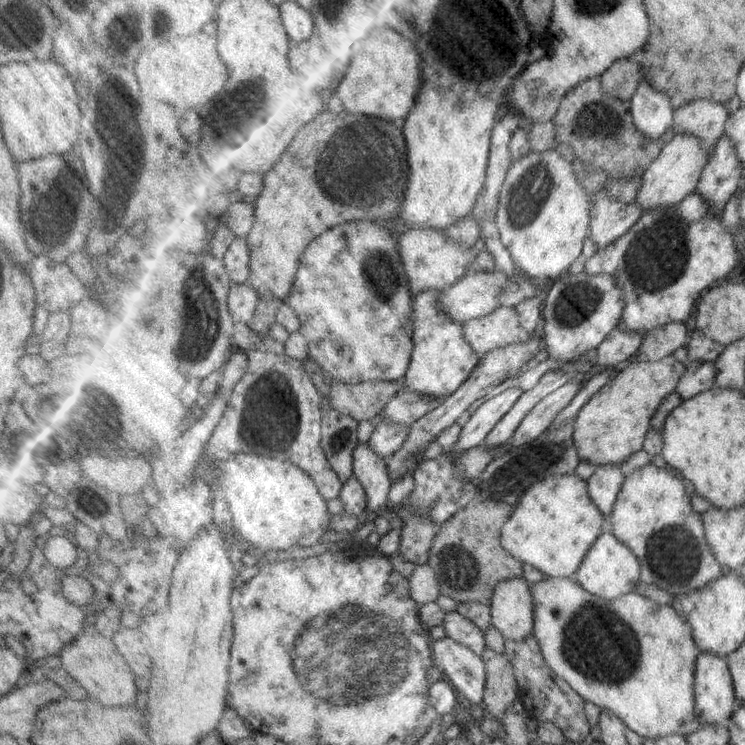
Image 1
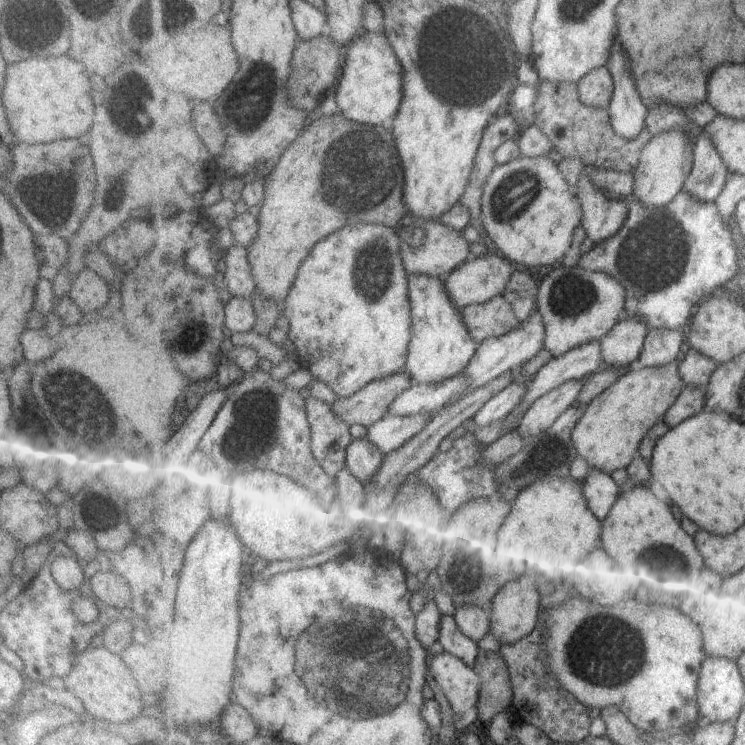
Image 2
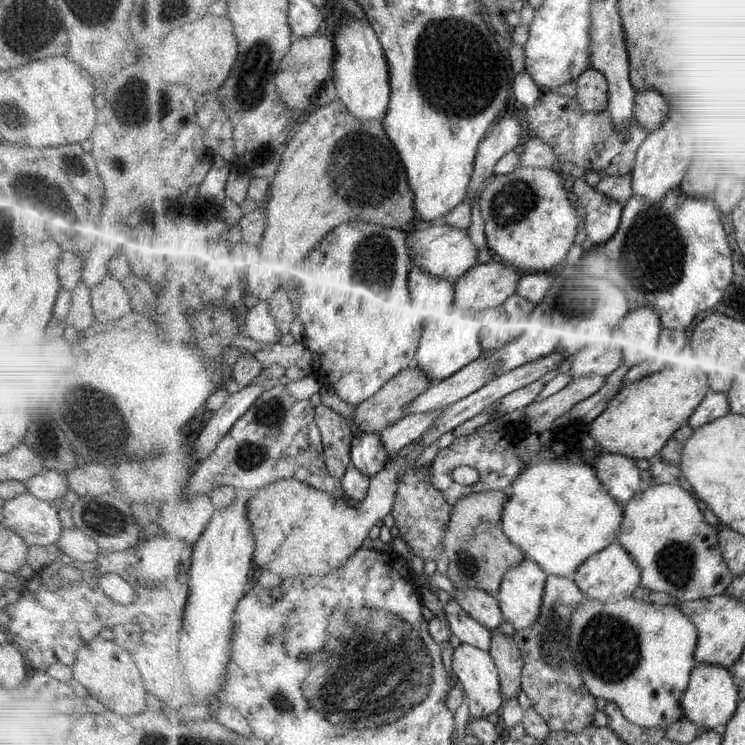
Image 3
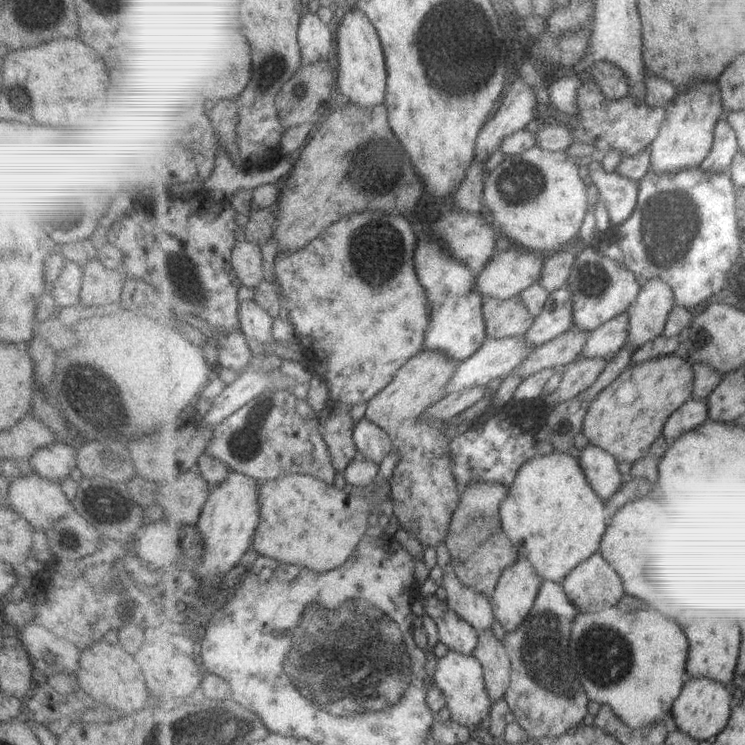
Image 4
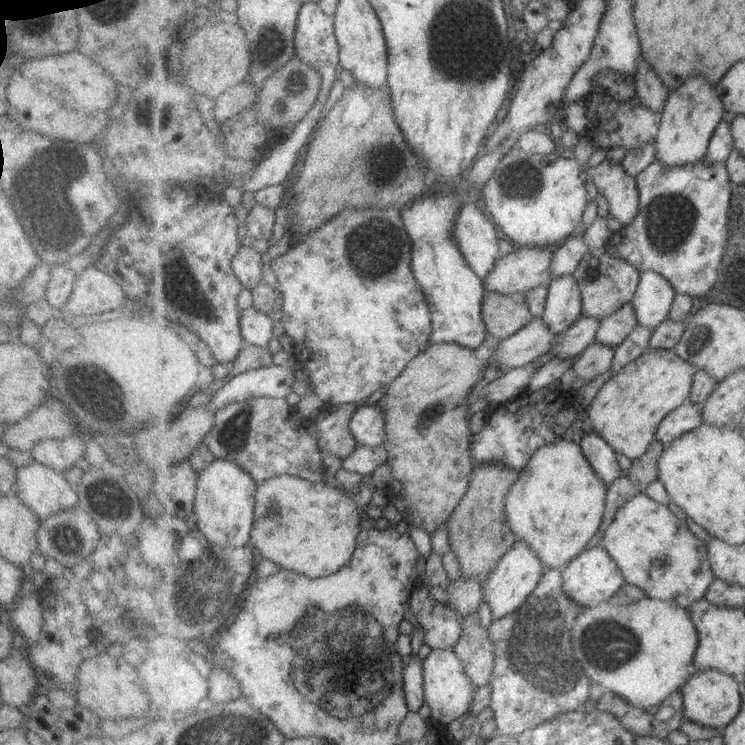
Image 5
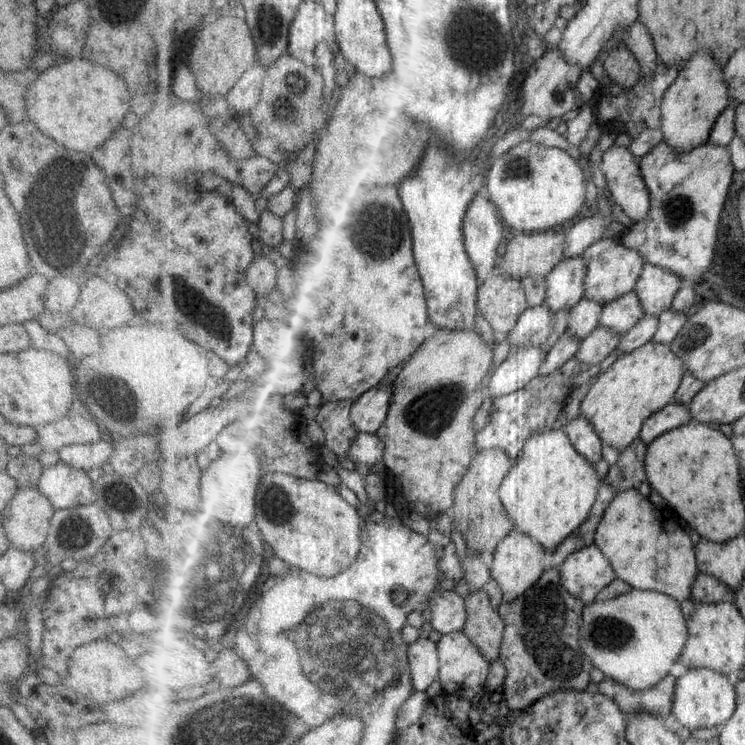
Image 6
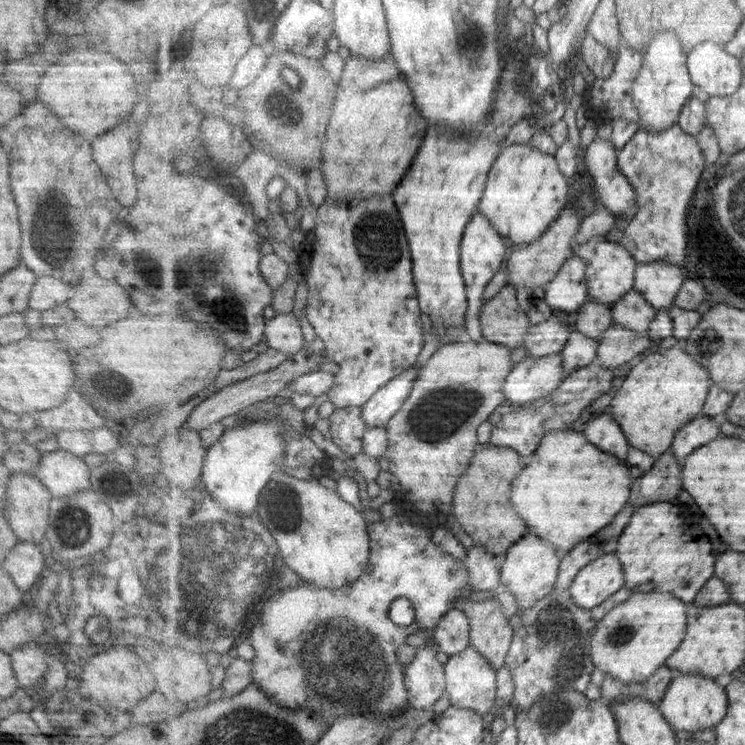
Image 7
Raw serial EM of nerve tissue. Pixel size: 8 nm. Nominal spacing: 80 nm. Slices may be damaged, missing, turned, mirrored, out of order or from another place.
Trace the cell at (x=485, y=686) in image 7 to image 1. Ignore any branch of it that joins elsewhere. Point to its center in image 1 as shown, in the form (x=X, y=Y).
(x=465, y=669)

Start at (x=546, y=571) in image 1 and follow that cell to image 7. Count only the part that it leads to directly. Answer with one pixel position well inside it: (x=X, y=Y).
(x=574, y=490)

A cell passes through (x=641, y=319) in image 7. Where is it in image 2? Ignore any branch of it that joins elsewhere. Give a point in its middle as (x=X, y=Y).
(x=584, y=362)

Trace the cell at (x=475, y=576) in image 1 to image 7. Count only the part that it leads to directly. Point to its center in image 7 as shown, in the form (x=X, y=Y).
(x=483, y=507)

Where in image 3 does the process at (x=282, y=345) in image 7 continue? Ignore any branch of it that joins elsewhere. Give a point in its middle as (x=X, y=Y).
(x=259, y=325)

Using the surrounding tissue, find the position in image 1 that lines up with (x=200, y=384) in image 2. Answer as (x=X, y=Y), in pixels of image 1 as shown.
(x=211, y=374)

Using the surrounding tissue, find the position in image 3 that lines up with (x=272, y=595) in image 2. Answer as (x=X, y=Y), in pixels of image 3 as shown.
(x=278, y=609)

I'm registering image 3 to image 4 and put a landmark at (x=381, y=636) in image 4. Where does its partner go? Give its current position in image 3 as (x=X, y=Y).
(x=399, y=641)

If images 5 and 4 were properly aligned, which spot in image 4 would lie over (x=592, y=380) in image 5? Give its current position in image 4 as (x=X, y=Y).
(x=591, y=382)

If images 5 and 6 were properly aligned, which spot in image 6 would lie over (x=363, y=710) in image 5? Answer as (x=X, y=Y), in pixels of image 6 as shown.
(x=375, y=699)

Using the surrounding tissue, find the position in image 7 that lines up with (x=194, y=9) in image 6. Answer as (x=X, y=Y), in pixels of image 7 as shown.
(x=193, y=0)

